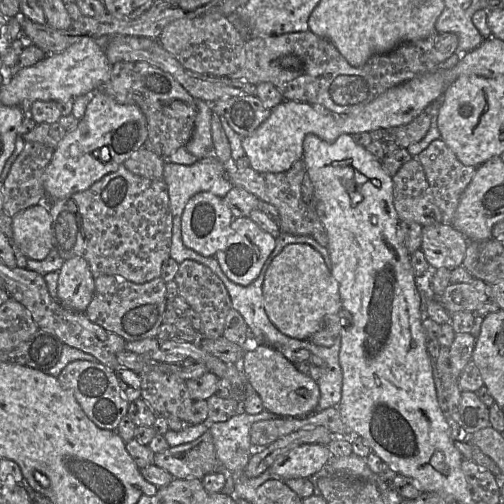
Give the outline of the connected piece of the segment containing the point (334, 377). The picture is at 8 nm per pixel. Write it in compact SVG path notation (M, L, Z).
M340 335L330 347L315 345L308 339L298 340L288 336L286 338L291 339L286 341L286 345L289 347L296 348L296 351L307 349L312 355L318 356L324 361L324 373L316 382L320 391L319 402L312 412L302 417L316 414L330 407L337 407L341 400L343 377L339 363Z

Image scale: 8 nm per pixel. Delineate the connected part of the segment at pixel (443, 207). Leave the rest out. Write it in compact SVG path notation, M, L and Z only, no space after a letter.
M438 138L417 158L421 163L434 199L442 213L442 222L452 224L460 197L471 182L476 168L464 165Z

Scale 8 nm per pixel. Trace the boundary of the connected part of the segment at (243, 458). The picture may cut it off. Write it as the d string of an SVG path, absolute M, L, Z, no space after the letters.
M266 410L253 415L242 411L226 422L209 423L208 430L214 441L216 457L221 463L221 472L244 474L255 448L250 441L251 426L255 422L278 417Z

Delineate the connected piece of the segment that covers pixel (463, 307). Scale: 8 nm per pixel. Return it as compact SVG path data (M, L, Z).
M473 279L469 283L450 283L444 292L436 297L450 314L460 311L474 312L489 300L487 287L488 285L479 279Z

